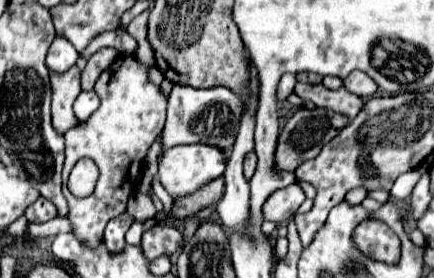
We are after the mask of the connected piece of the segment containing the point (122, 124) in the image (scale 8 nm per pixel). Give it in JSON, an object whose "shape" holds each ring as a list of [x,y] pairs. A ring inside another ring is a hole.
{"shape":[[[119,55],[109,71],[111,77],[107,81],[107,97],[101,97],[101,107],[87,121],[65,133],[63,195],[69,203],[67,219],[73,223],[75,237],[79,237],[79,241],[89,247],[97,247],[107,221],[127,209],[127,199],[137,191],[143,159],[165,125],[167,109],[165,97],[161,95],[159,87],[147,79],[147,67],[137,63],[135,55]],[[81,157],[93,159],[101,173],[95,191],[85,199],[73,197],[67,189],[71,167]]]}

